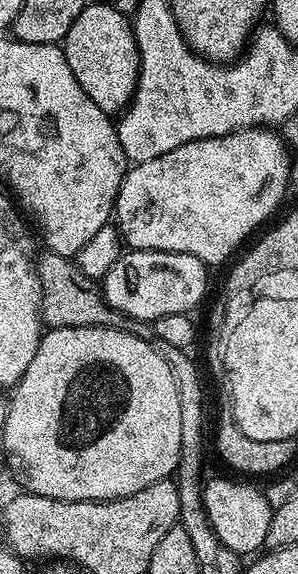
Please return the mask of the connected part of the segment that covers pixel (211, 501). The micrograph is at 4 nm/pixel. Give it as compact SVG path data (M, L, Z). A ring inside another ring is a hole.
M234 479L205 480L200 492L202 509L206 512L206 519L216 533L216 537L228 549L232 549L239 557L246 557L249 551L254 551L265 544L268 525L272 509L268 505L265 494L253 487L253 482L237 483Z

